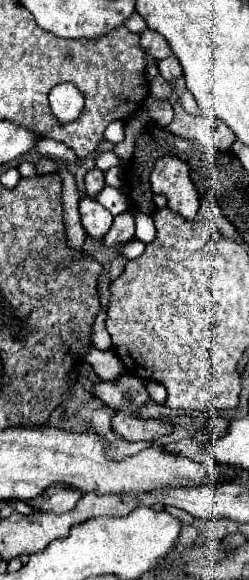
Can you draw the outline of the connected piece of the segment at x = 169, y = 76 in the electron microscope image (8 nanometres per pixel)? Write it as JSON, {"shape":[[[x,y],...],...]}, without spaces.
{"shape":[[[166,57],[166,59],[158,61],[158,69],[160,69],[160,75],[166,81],[172,81],[172,79],[182,75],[182,65],[180,65],[180,61],[176,57]]]}

